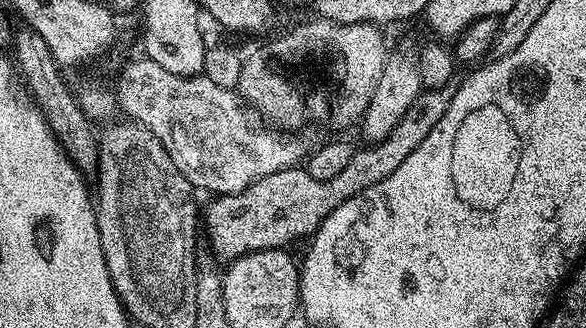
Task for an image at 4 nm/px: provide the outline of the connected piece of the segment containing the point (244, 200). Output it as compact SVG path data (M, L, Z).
M453 84L443 89L426 89L414 100L412 107L404 111L400 123L392 127L392 135L367 144L367 149L355 148L351 162L333 179L314 179L304 167L297 165L265 176L242 192L211 198L204 225L213 251L224 261L230 261L257 250L285 248L296 239L311 236L341 203L392 175L396 167L400 167L404 159L428 139L428 131L444 119L444 111L448 111L448 103L452 103L454 90Z

